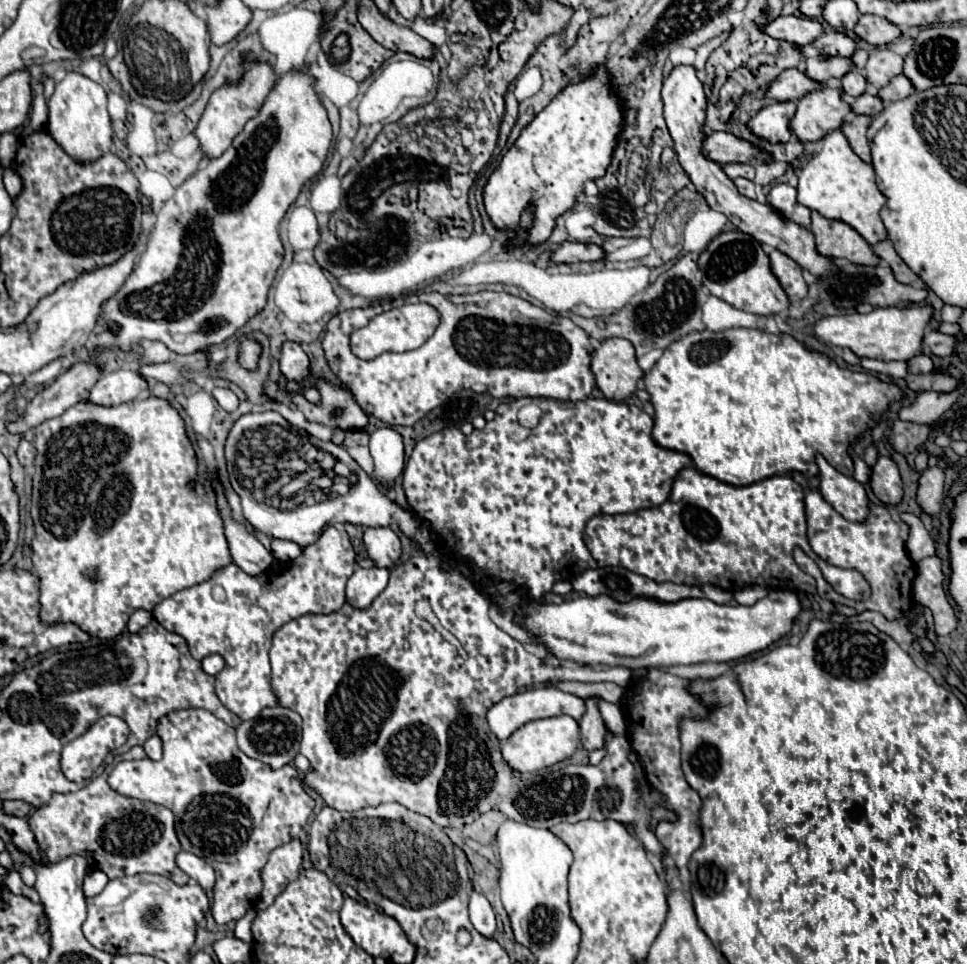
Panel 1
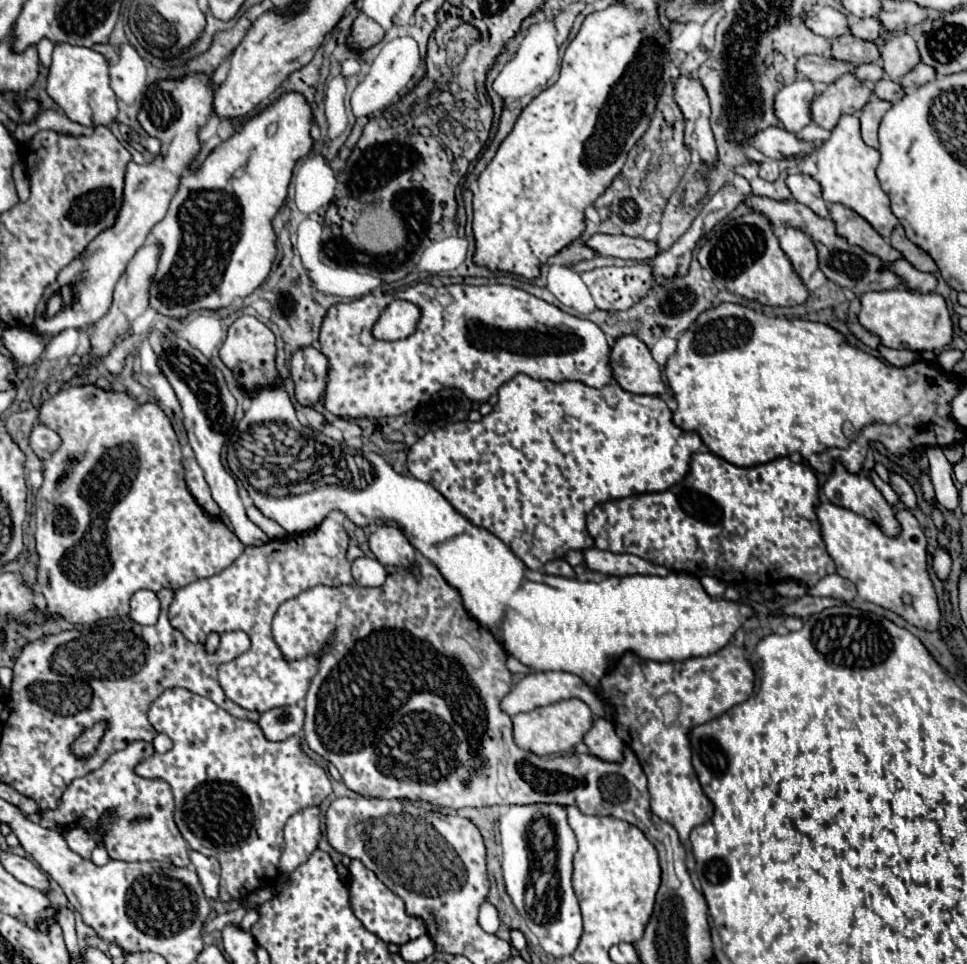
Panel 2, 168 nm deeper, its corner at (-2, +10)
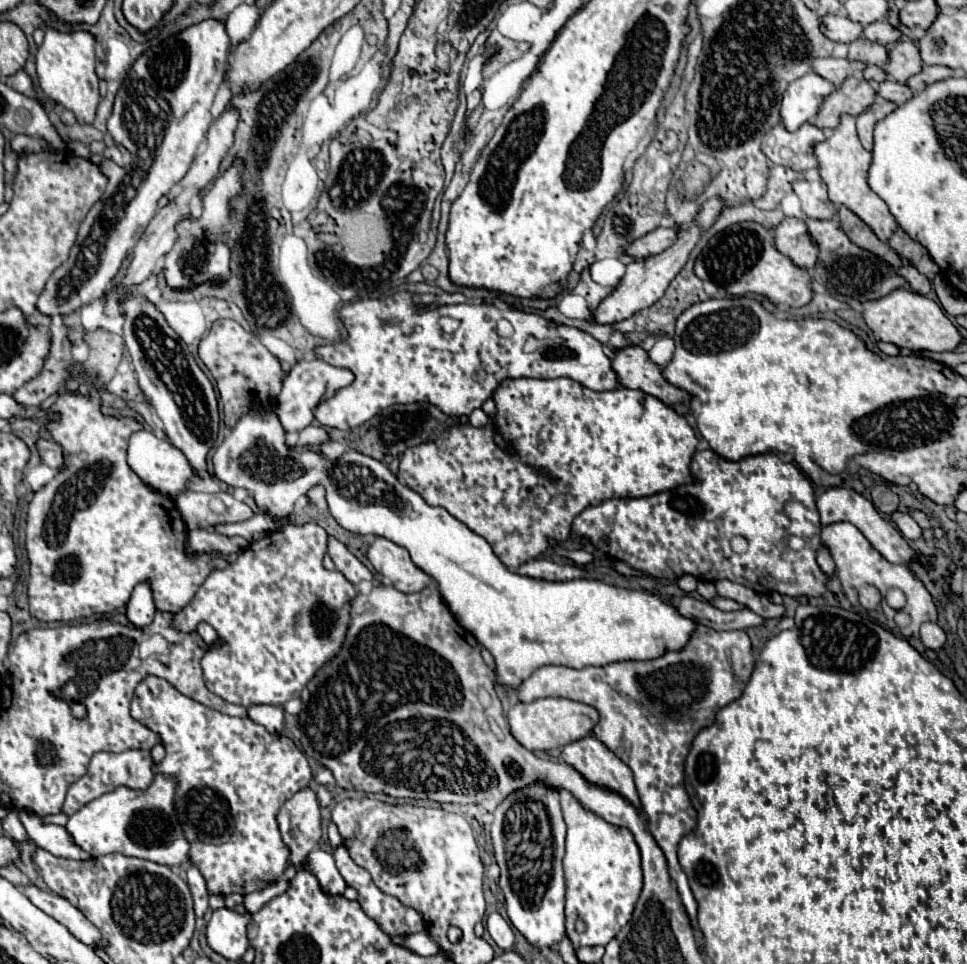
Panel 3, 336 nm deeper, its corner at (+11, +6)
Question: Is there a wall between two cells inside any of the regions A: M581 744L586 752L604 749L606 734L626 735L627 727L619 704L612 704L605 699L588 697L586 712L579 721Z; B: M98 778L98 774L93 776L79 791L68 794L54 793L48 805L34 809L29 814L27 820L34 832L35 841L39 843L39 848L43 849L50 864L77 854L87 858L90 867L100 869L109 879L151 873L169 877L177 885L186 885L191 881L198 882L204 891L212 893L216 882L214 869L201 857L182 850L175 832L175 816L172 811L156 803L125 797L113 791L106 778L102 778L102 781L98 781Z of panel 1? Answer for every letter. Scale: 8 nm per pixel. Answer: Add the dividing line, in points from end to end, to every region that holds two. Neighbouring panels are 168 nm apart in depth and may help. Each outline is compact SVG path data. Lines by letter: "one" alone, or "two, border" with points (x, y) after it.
A: two, border (597, 698), (596, 703), (599, 715), (608, 730)
B: two, border (181, 849), (175, 856), (175, 863), (192, 880)

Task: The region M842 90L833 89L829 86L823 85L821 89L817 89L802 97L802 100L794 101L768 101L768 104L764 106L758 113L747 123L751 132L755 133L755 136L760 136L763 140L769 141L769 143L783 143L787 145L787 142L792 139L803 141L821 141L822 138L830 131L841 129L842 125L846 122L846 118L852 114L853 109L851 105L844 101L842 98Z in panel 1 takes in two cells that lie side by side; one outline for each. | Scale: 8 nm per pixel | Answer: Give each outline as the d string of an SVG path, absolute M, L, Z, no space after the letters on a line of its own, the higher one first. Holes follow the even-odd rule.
M823 85L797 101L796 114L790 120L794 139L800 142L821 141L830 131L841 129L853 112L842 94L842 90Z
M768 101L758 113L747 123L755 136L760 136L769 143L783 143L794 139L790 129L790 120L797 111L797 102Z

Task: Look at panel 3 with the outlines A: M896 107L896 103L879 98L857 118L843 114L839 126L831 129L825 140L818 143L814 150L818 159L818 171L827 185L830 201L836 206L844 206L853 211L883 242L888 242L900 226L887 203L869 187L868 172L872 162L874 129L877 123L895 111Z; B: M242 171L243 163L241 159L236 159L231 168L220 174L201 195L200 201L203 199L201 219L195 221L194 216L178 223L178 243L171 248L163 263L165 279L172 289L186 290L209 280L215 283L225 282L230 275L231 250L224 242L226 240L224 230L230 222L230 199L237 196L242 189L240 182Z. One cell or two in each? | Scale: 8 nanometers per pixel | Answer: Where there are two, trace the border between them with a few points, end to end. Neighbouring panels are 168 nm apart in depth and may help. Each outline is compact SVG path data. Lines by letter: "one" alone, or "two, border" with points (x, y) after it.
A: two, border (856, 118), (855, 129), (859, 141), (871, 152)
B: one

